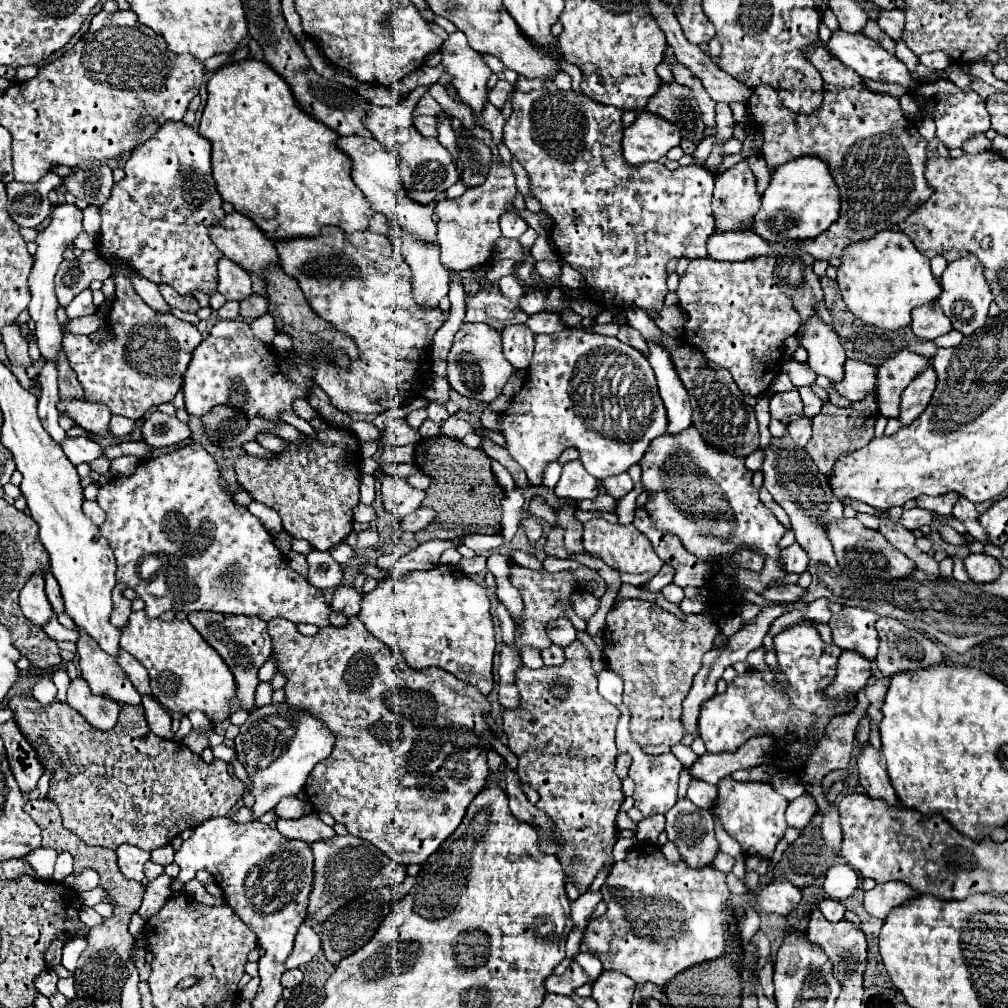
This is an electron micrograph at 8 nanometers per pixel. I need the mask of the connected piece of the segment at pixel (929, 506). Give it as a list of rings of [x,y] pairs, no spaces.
[[[946,492],[944,496],[926,496],[924,494],[924,496],[916,498],[916,504],[918,504],[918,508],[926,508],[926,510],[932,510],[932,512],[948,516],[958,500],[960,500],[958,492]]]

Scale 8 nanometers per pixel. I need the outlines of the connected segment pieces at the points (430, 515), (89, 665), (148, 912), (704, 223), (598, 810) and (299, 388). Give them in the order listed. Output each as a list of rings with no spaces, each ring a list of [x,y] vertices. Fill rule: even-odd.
[[[422,506],[422,508],[418,508],[416,512],[404,516],[402,522],[400,522],[400,528],[402,528],[404,532],[418,532],[420,528],[428,526],[428,524],[434,520],[434,516],[436,516],[436,512],[434,512],[432,508],[424,508],[424,506]]]
[[[78,632],[78,634],[80,634],[76,642],[78,666],[82,670],[82,676],[90,684],[92,692],[110,696],[120,704],[134,704],[134,706],[140,704],[140,694],[132,686],[128,676],[122,672],[118,662],[106,652],[100,652],[92,636],[84,636],[84,632]]]
[[[162,874],[146,886],[146,896],[144,896],[142,906],[138,910],[138,914],[144,920],[148,920],[152,914],[156,914],[164,906],[166,898],[170,896],[170,884],[172,884],[172,878],[168,874]]]
[[[520,76],[516,82],[514,112],[504,124],[504,142],[526,168],[532,194],[540,200],[542,210],[554,220],[550,240],[558,256],[584,276],[590,296],[598,300],[596,304],[604,310],[632,306],[660,310],[668,294],[668,260],[706,256],[706,242],[714,234],[710,208],[714,176],[698,164],[676,170],[668,170],[660,162],[632,168],[622,158],[622,132],[622,110],[598,104],[572,90],[558,90],[552,80],[528,80]]]
[[[574,640],[568,648],[564,648],[565,662],[562,666],[542,666],[538,670],[520,666],[516,670],[516,686],[520,692],[520,706],[518,708],[506,708],[502,714],[502,730],[508,736],[508,748],[518,758],[518,776],[520,782],[534,788],[540,794],[540,800],[536,806],[544,810],[554,824],[558,826],[564,848],[556,850],[554,842],[542,840],[544,848],[558,856],[558,860],[564,866],[564,872],[572,874],[572,882],[578,886],[578,890],[584,894],[588,892],[588,886],[596,878],[596,874],[614,862],[612,858],[612,846],[616,842],[616,814],[624,802],[622,782],[618,774],[614,772],[614,760],[616,760],[616,724],[620,718],[620,710],[616,704],[604,700],[596,686],[596,674],[592,668],[592,658],[588,648]],[[562,678],[568,684],[568,692],[564,700],[558,700],[554,696],[554,680]],[[570,856],[578,856],[578,864],[572,864]]]
[[[220,320],[192,352],[182,384],[186,410],[192,416],[204,416],[214,406],[232,406],[240,408],[246,418],[262,416],[268,422],[282,424],[280,412],[294,412],[294,400],[308,398],[316,388],[316,366],[332,364],[340,370],[348,370],[350,362],[348,354],[328,346],[312,352],[312,358],[304,358],[296,354],[296,350],[290,350],[290,356],[284,356],[278,354],[272,344],[258,340],[248,322]]]

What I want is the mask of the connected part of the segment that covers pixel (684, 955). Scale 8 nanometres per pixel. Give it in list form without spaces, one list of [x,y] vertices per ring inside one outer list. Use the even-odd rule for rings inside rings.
[[[658,850],[636,860],[614,862],[600,892],[602,900],[606,902],[606,912],[600,918],[588,922],[580,942],[580,952],[596,956],[604,970],[618,970],[630,976],[636,984],[652,982],[662,988],[678,972],[686,970],[686,960],[696,960],[700,964],[724,953],[727,929],[724,904],[730,898],[730,892],[726,886],[726,876],[712,866],[688,868],[684,860],[670,864]]]

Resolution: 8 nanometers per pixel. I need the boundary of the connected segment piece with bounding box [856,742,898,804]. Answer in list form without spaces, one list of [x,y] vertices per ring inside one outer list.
[[[870,742],[864,744],[858,758],[856,758],[856,764],[858,764],[860,784],[866,788],[868,796],[876,796],[876,798],[882,798],[890,804],[898,804],[896,792],[890,784],[888,772],[882,764],[882,758],[880,758],[880,750],[876,750]]]

